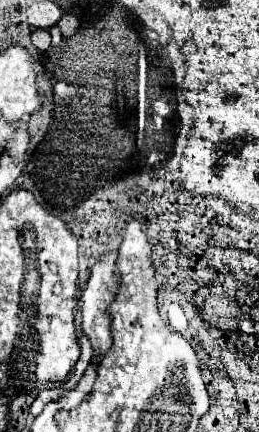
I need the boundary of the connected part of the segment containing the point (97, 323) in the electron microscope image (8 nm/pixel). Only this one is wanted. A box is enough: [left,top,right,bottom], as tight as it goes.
[80,251,118,365]

